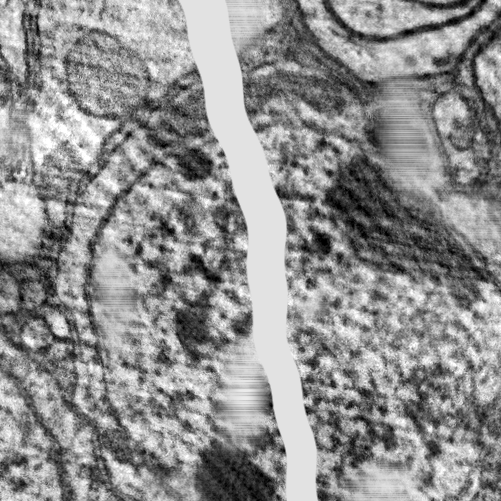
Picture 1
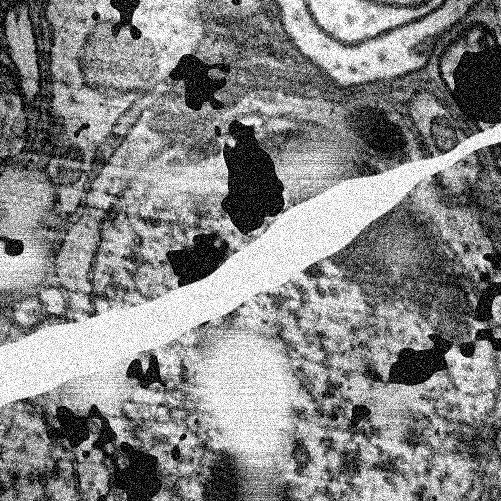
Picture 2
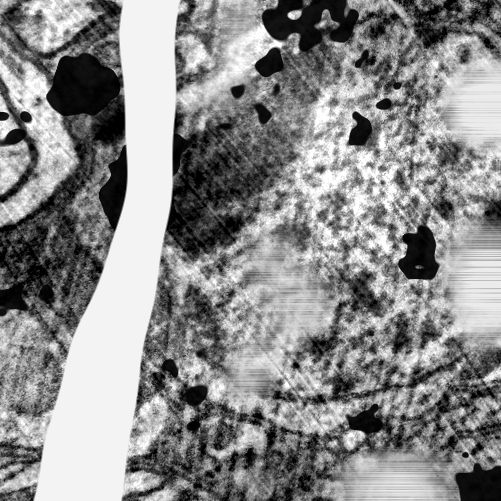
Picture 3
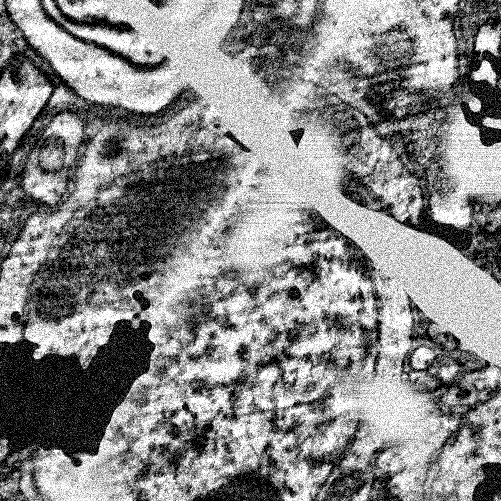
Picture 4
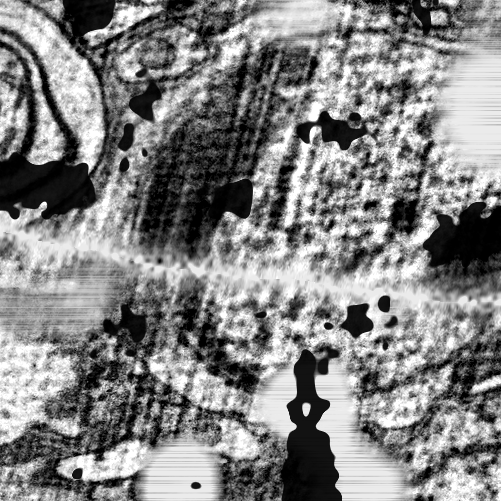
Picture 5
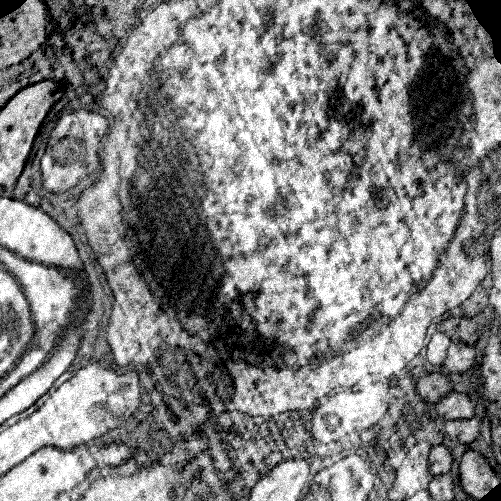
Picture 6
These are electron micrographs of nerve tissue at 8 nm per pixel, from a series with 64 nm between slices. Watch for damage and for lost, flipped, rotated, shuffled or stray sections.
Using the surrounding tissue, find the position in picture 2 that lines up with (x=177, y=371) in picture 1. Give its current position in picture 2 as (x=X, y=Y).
(x=196, y=384)

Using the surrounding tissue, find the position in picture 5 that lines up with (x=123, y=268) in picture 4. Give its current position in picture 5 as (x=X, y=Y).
(x=252, y=133)

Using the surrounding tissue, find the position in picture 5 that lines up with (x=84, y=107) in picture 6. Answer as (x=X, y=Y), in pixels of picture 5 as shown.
(x=204, y=32)

